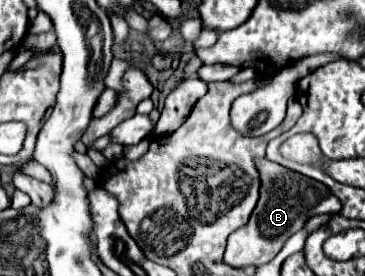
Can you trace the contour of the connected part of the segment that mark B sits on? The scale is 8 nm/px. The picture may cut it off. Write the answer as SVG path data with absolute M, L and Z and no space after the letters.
M266 158L258 160L258 170L262 176L260 200L248 224L230 234L224 260L272 260L286 240L304 228L308 218L318 214L336 214L342 210L342 204L334 198L334 194L330 194L330 188L312 178L278 166Z

